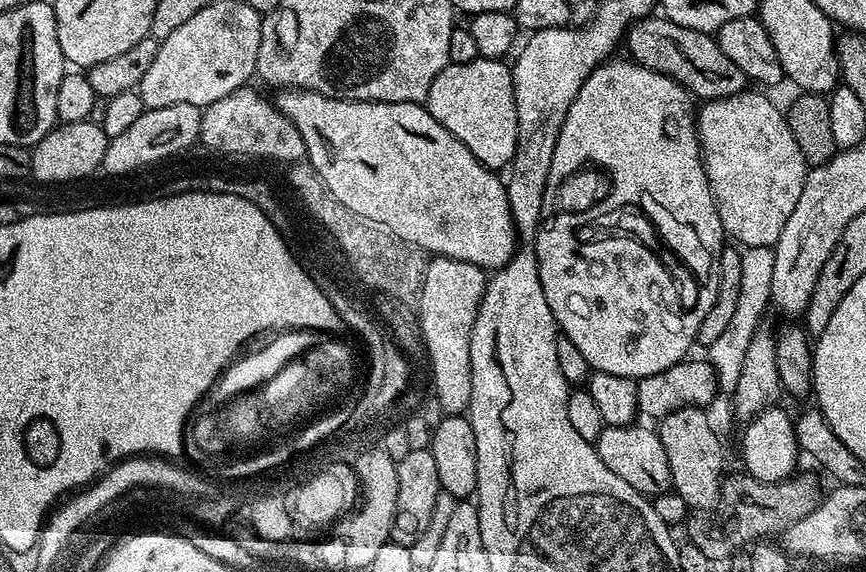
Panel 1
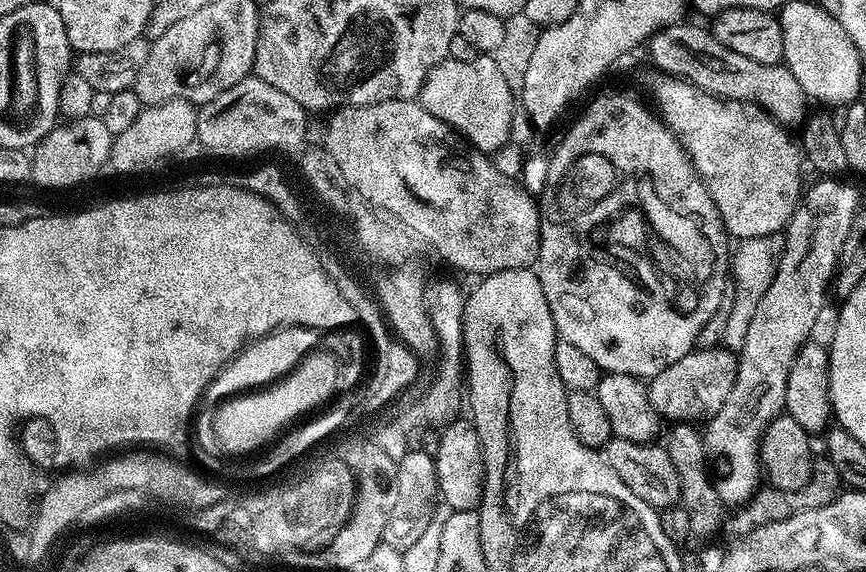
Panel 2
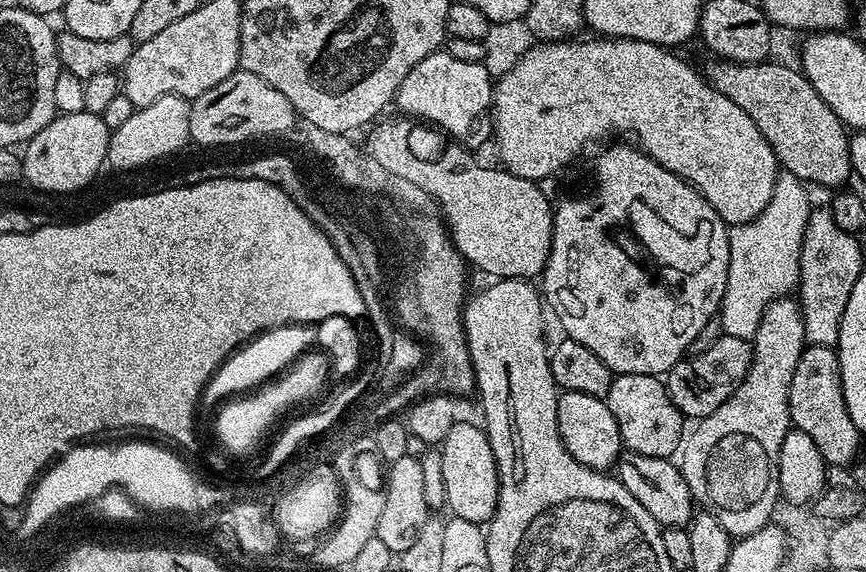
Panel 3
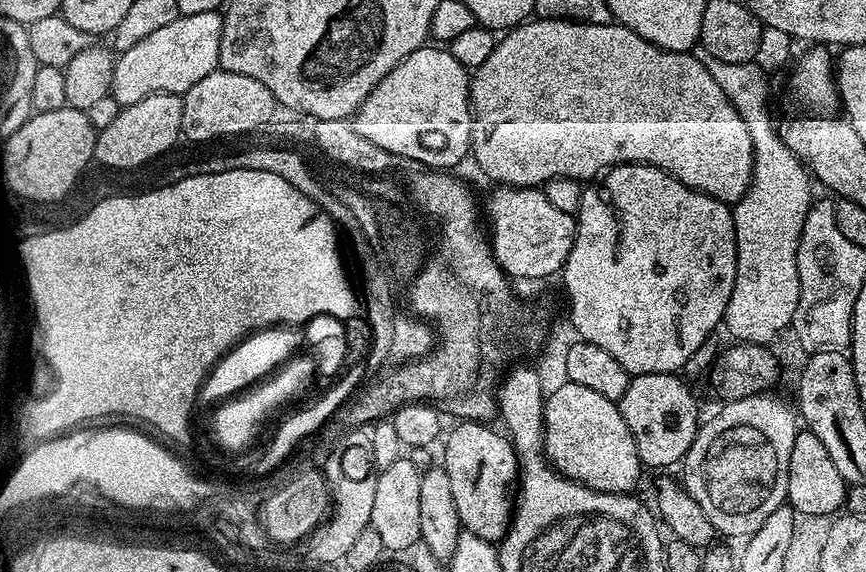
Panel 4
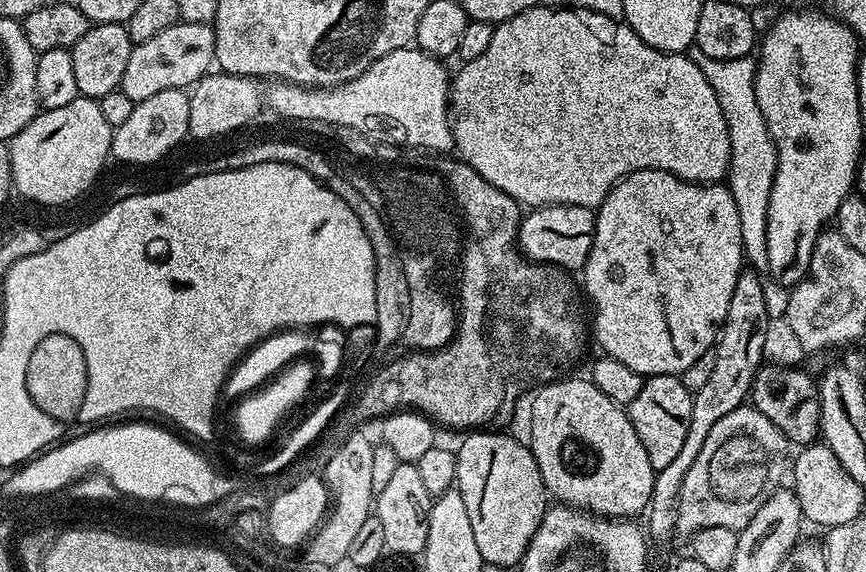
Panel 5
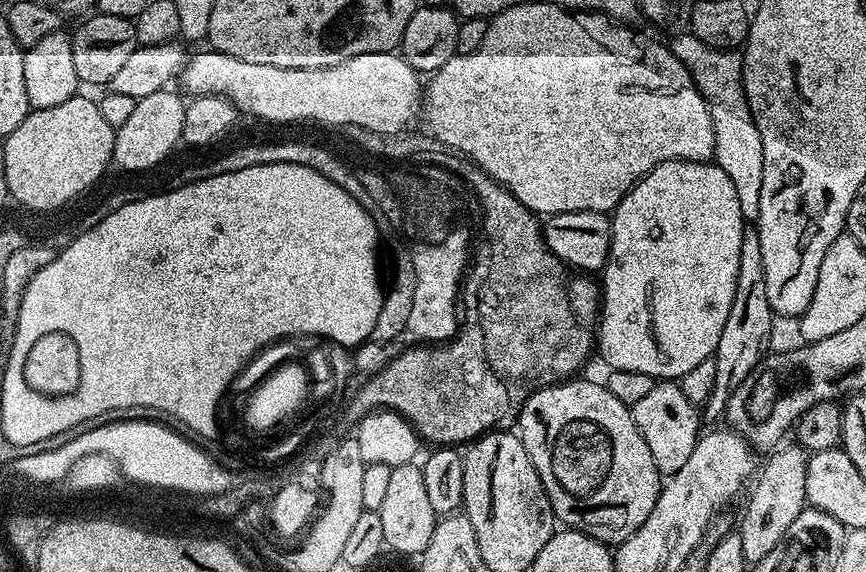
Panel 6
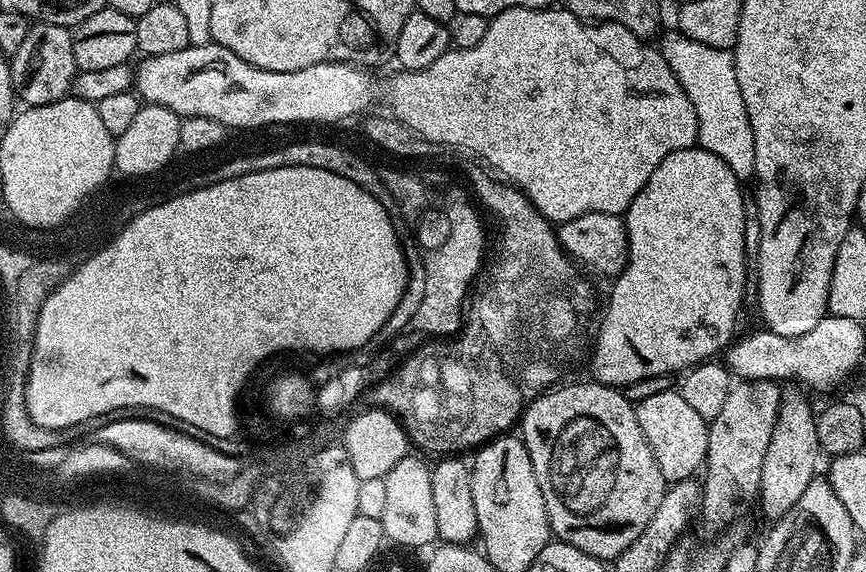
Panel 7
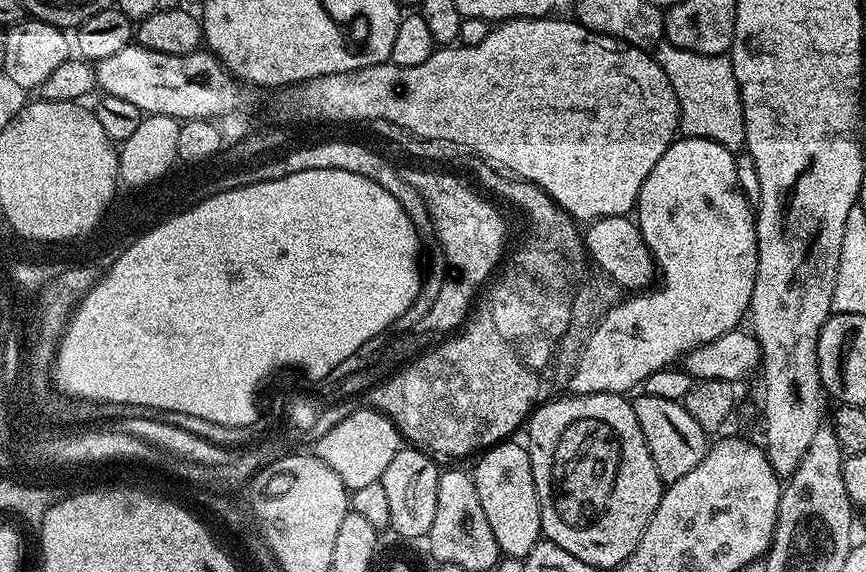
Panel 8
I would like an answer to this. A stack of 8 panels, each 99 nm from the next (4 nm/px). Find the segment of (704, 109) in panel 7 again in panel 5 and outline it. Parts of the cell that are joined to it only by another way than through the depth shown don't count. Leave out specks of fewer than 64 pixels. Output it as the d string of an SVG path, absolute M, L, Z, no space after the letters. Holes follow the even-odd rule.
M699 50L691 53L692 61L706 74L706 82L714 86L714 94L718 94L718 106L722 106L722 114L726 114L726 126L730 130L730 166L726 177L726 186L734 198L734 206L738 206L738 222L742 222L742 246L745 261L753 269L764 270L768 267L770 247L767 244L767 222L770 210L770 192L774 186L776 173L776 147L766 126L766 118L759 109L758 94L754 94L756 85L756 60L752 56L742 58L710 58L710 54L702 54Z

